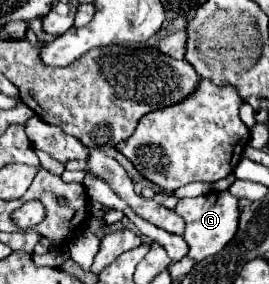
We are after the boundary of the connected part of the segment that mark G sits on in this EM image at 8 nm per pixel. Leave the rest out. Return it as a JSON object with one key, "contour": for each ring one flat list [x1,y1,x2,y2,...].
{"contour":[[212,191,194,199,180,199,176,209,174,209,184,221,186,221,186,233,184,239,190,247,190,257,196,261,202,261,204,257,216,255,220,249,224,249,224,245,228,245,228,237,236,235,238,229,238,199,232,197,228,191]]}

